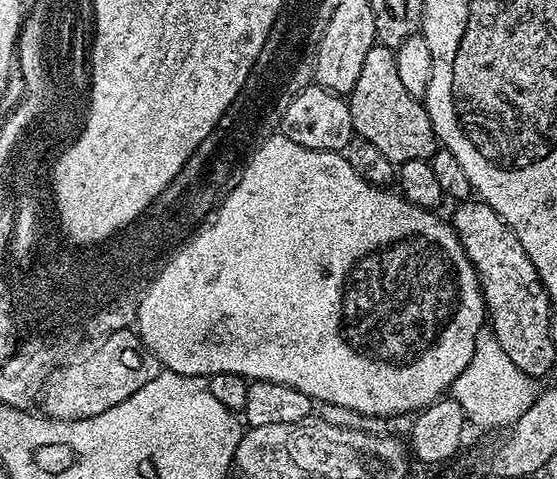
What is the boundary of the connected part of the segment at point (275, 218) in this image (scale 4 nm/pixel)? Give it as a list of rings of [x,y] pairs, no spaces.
[[[281,134],[268,135],[250,153],[249,159],[243,164],[243,167],[247,169],[247,180],[244,184],[239,184],[239,192],[231,195],[229,207],[223,208],[223,216],[218,216],[217,223],[210,228],[207,234],[203,234],[193,247],[185,249],[183,256],[173,258],[164,265],[140,295],[138,312],[135,315],[134,323],[137,325],[137,335],[142,340],[143,347],[149,349],[159,359],[160,365],[168,372],[176,372],[186,376],[202,376],[204,378],[213,374],[228,372],[229,374],[241,374],[247,377],[248,381],[268,380],[269,382],[281,382],[285,386],[293,386],[293,390],[301,390],[301,394],[311,397],[312,401],[319,403],[320,400],[323,404],[336,404],[337,407],[348,408],[349,411],[356,412],[359,416],[399,416],[402,412],[415,414],[442,397],[450,389],[454,379],[465,370],[465,366],[469,365],[469,360],[473,358],[477,332],[485,324],[483,289],[480,287],[478,274],[475,272],[470,258],[467,257],[467,252],[463,249],[459,236],[452,228],[452,225],[446,219],[443,221],[439,214],[436,214],[430,208],[413,206],[405,197],[400,196],[398,191],[387,186],[376,186],[369,183],[364,176],[357,174],[357,170],[353,170],[353,166],[349,166],[349,162],[345,162],[345,158],[340,153],[309,150],[305,146],[297,146],[297,142],[289,142],[289,138],[285,138]]]

